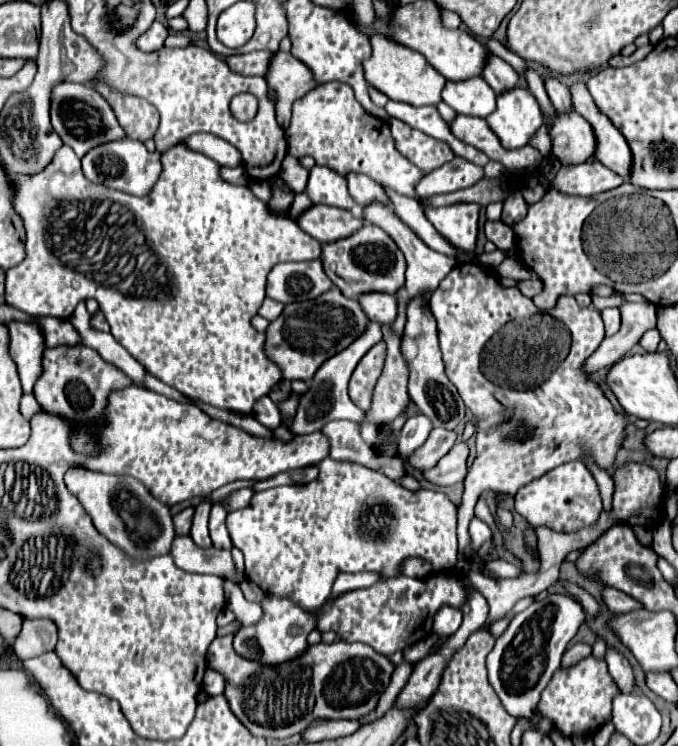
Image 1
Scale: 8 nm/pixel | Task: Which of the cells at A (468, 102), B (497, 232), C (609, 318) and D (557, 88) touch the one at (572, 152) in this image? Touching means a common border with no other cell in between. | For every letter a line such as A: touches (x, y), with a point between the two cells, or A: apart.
A: apart
B: apart
C: apart
D: touches (562, 110)

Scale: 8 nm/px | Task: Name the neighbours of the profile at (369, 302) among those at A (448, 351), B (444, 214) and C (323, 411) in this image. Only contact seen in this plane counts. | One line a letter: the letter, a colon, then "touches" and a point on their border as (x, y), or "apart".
A: apart
B: apart
C: touches (375, 321)

